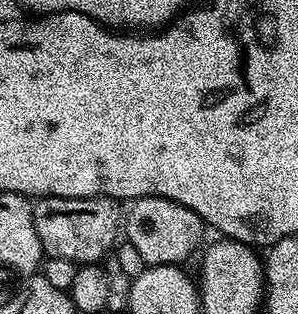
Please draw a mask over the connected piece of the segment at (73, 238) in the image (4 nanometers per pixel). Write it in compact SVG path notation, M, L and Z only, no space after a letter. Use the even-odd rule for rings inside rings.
M42 197L33 204L36 237L40 237L43 252L49 257L64 257L85 265L101 264L115 250L120 239L124 215L112 199L56 199Z

